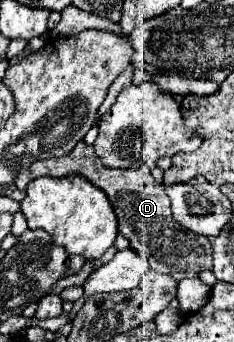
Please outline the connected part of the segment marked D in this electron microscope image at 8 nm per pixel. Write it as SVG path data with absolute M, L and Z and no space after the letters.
M88 144L76 146L68 156L38 160L32 162L28 168L20 168L16 172L16 186L24 190L30 180L38 176L68 176L68 174L82 174L94 186L106 192L112 202L112 208L118 216L118 232L130 240L132 248L148 260L148 266L160 274L168 274L174 280L194 278L200 270L212 268L212 248L208 238L188 232L180 228L170 214L170 200L164 192L164 182L154 180L146 166L132 168L132 170L108 170L100 164L100 158L94 154L94 148Z

